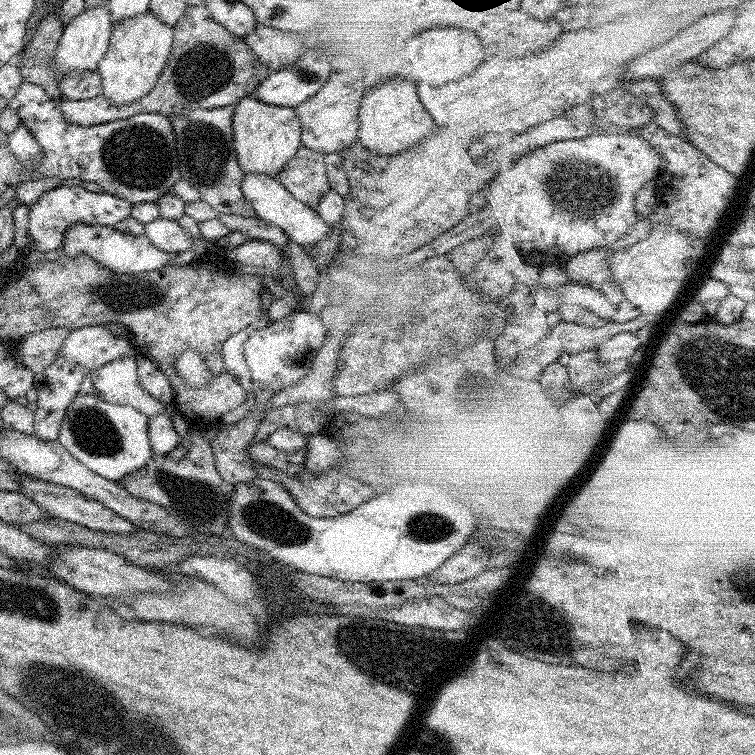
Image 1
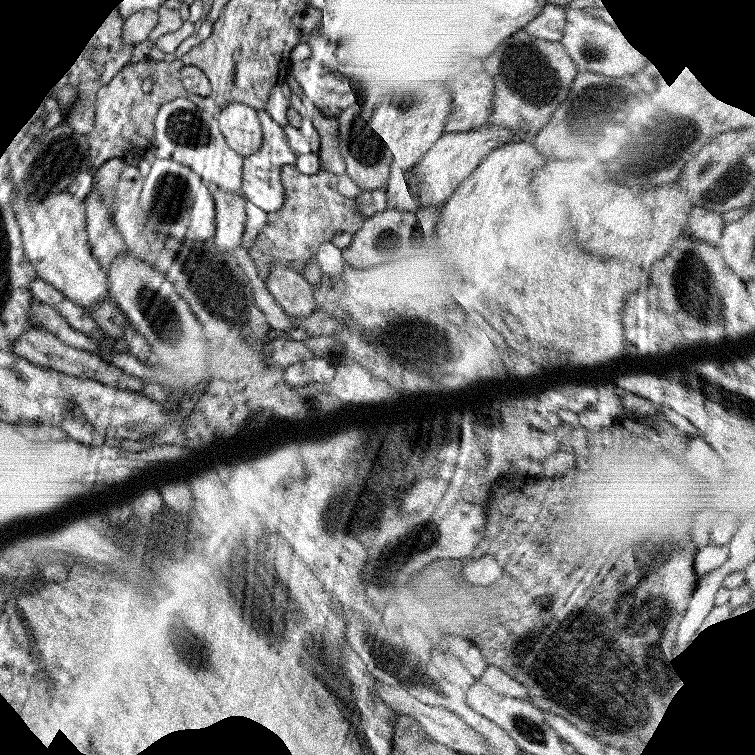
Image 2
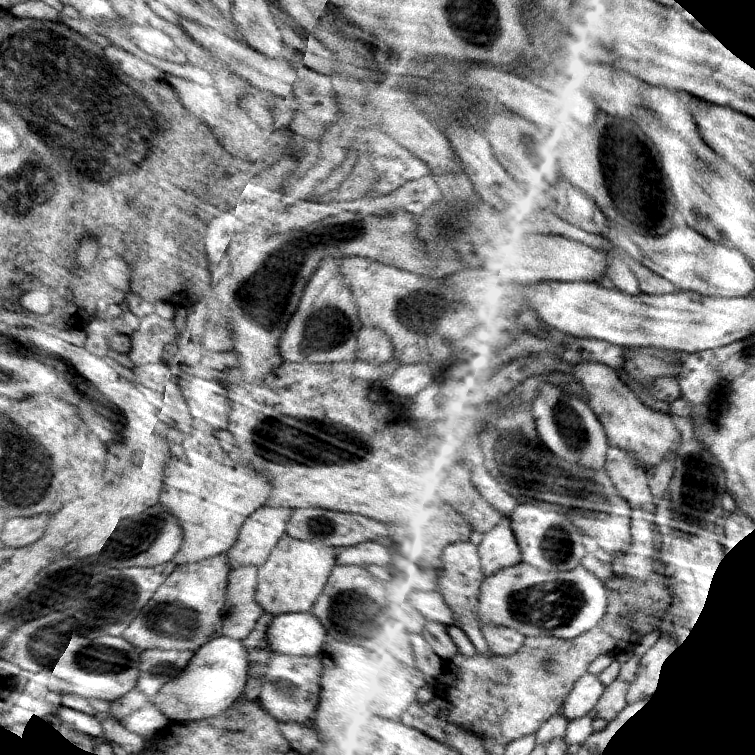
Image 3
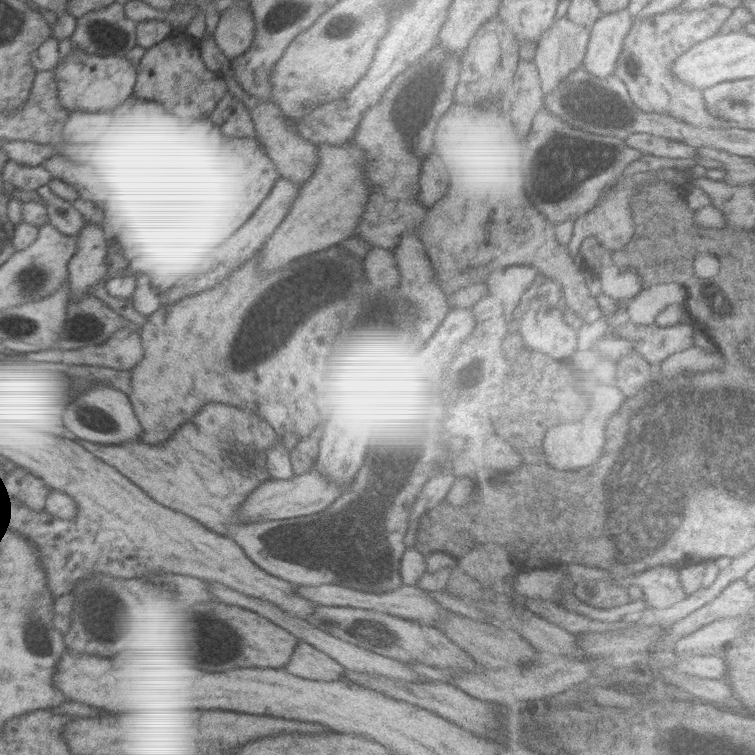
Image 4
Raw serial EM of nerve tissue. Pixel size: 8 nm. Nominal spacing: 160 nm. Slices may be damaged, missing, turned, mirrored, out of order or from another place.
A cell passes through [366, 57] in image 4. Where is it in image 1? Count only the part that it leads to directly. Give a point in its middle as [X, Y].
[277, 50]

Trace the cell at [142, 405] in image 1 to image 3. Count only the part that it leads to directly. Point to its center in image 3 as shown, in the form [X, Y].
[529, 600]

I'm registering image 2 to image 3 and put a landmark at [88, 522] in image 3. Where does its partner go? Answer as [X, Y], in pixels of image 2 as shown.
[617, 239]

